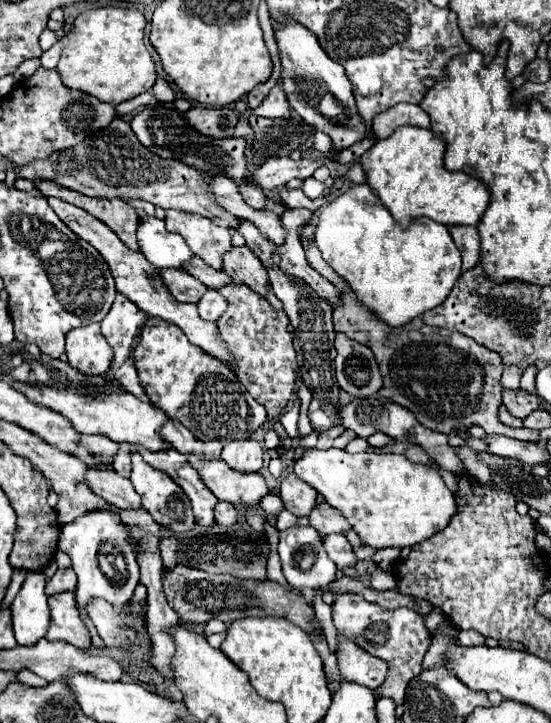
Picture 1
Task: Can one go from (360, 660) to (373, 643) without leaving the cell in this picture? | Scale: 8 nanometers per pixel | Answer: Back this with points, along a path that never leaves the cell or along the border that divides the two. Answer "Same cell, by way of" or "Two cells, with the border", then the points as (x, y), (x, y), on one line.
Two cells, with the border (339, 635), (354, 640), (354, 643), (361, 646), (365, 652), (369, 652), (369, 654), (387, 663), (387, 677), (374, 691)

